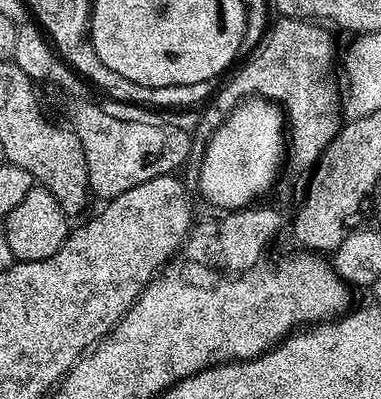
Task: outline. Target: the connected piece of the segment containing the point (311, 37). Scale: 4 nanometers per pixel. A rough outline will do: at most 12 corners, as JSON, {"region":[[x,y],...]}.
{"region":[[280,22],[250,56],[311,169],[342,127],[333,33]]}

